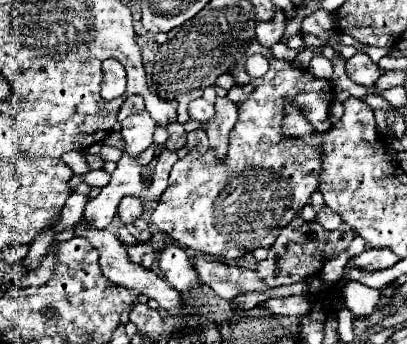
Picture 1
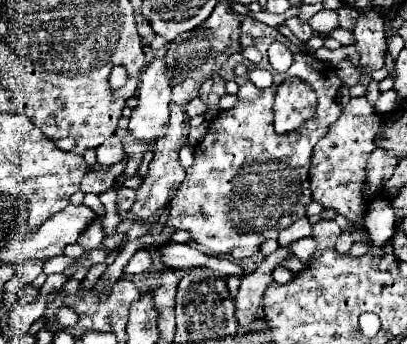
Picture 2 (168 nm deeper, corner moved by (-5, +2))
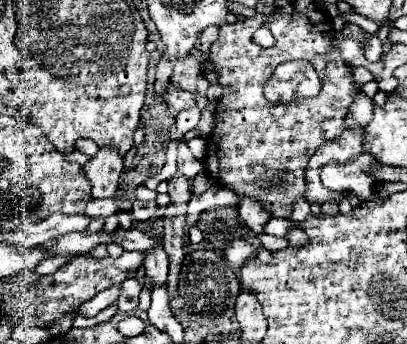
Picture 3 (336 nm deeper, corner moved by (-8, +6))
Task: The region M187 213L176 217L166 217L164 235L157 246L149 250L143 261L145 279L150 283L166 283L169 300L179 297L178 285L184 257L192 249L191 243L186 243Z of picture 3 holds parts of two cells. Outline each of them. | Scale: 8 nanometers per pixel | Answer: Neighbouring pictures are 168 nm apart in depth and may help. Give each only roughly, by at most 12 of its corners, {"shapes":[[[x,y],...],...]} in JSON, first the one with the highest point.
{"shapes":[[[187,213],[166,217],[162,241],[168,254],[167,294],[179,297],[186,243]],[[158,243],[145,254],[145,279],[167,282],[169,261]]]}

